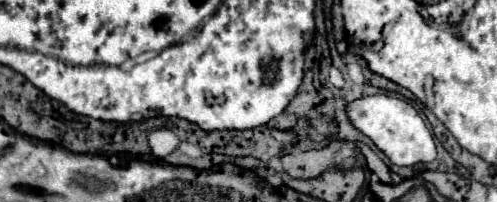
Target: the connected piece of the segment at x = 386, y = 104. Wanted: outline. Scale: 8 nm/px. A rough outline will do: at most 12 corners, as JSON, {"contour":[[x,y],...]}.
{"contour":[[390,95],[346,107],[394,165],[428,163],[436,145],[418,111]]}

